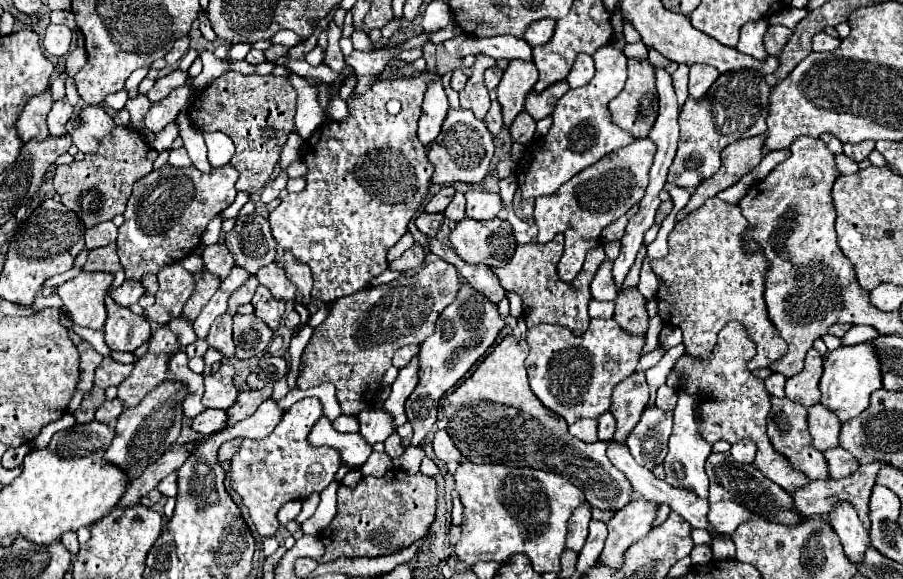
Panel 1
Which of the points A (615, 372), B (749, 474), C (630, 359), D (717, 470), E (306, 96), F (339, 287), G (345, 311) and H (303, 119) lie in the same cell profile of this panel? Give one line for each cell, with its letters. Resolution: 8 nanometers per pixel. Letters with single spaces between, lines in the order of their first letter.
A C
B D
E H
F
G

